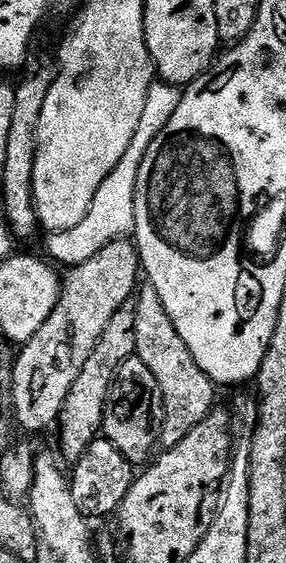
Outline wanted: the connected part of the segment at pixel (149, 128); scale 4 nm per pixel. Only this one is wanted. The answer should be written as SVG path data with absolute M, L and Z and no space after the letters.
M156 82L151 85L145 102L145 111L141 113L141 123L137 126L137 134L133 134L133 142L129 142L129 150L125 150L121 162L113 166L113 174L109 174L105 182L101 182L101 190L97 190L97 198L93 198L93 206L89 206L89 214L85 214L85 218L81 218L81 222L77 222L73 230L46 233L46 255L56 265L74 266L81 262L89 262L89 258L93 258L93 254L99 253L100 250L105 250L109 242L130 237L134 233L137 170L141 170L145 150L153 146L153 138L157 138L157 134L161 134L169 118L173 118L173 110L177 110L182 97L182 91L174 84Z

